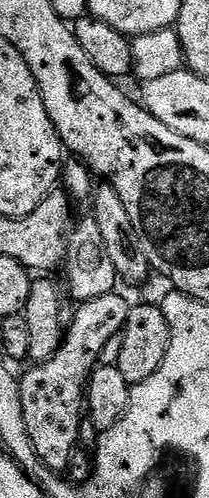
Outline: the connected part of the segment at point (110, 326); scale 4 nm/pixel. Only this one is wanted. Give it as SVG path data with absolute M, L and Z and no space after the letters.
M119 292L110 295L98 295L98 299L90 299L89 301L81 301L75 306L76 314L67 322L64 330L64 339L60 346L56 349L56 354L49 361L41 361L33 364L32 369L28 369L24 373L24 378L19 378L18 395L22 399L22 419L26 419L26 431L30 435L30 443L34 447L34 451L38 455L38 459L42 459L42 463L46 463L46 467L50 467L56 474L63 474L64 468L72 461L72 456L76 453L76 444L80 441L80 420L83 422L86 417L86 390L88 381L92 377L92 372L96 366L101 364L104 348L108 344L115 342L120 334L124 331L126 323L126 315L130 308L130 301L120 297Z

